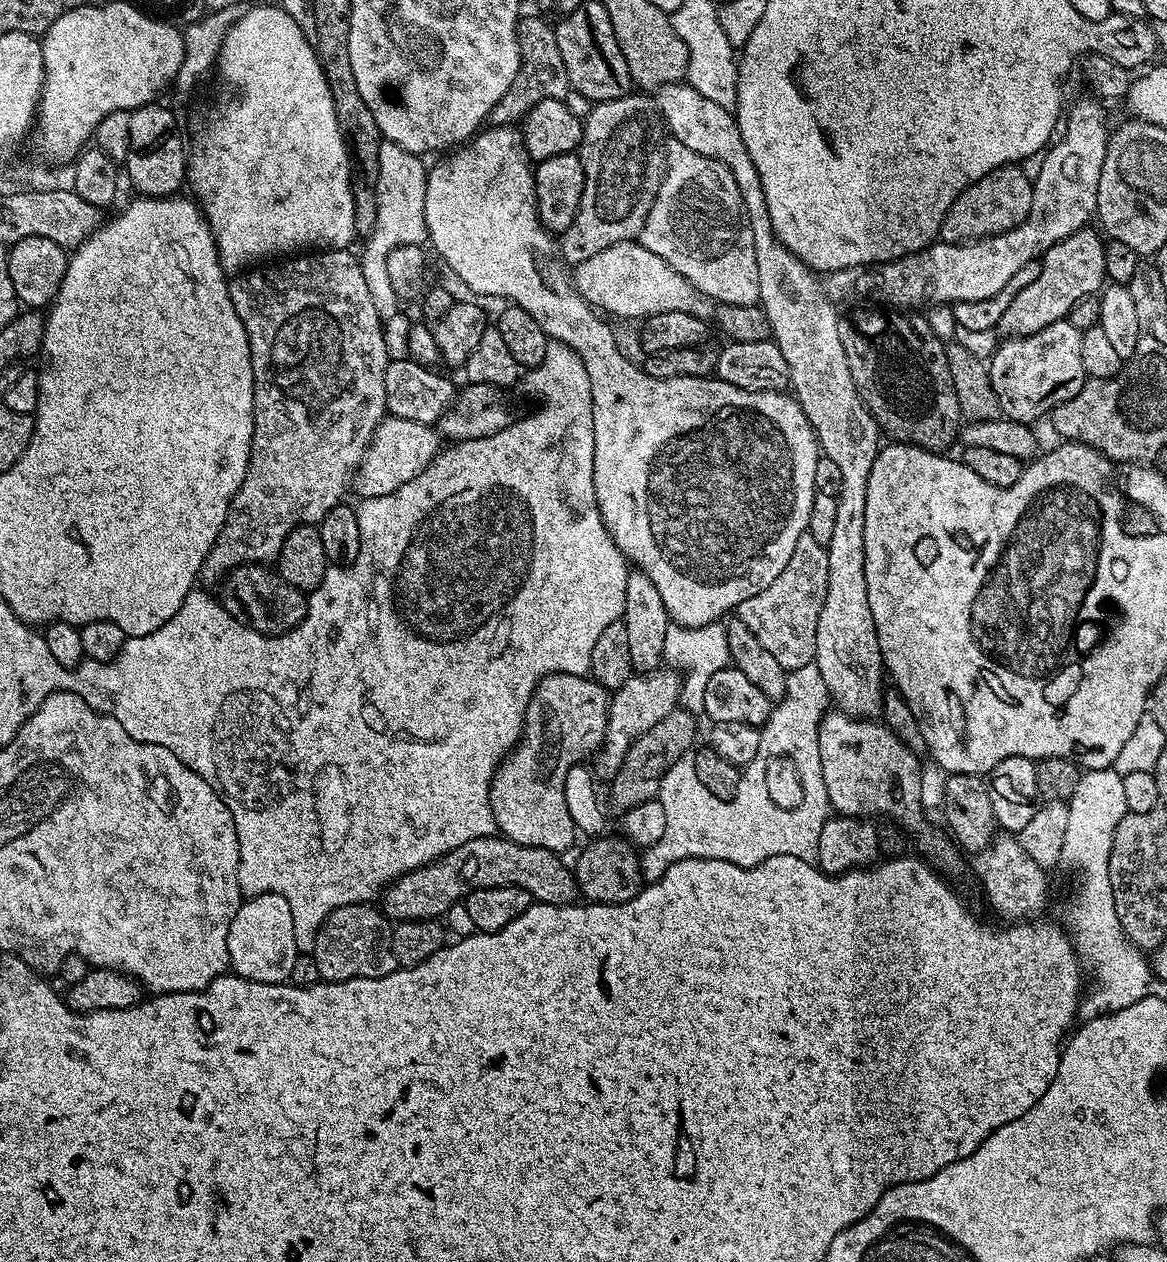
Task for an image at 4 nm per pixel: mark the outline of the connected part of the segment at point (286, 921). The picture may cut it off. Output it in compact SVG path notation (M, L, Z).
M273 892L247 897L234 914L234 922L230 922L230 934L226 934L226 950L228 963L235 975L250 982L285 983L292 975L298 955L290 902L286 902L282 894Z

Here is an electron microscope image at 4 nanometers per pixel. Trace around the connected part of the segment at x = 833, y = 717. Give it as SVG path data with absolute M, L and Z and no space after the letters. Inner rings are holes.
M839 710L829 711L820 723L818 746L821 748L822 775L828 787L828 802L839 815L890 818L891 823L899 824L905 833L914 837L915 851L937 872L948 878L959 874L965 857L956 841L943 827L935 828L924 821L921 757L910 751L883 722L847 716Z

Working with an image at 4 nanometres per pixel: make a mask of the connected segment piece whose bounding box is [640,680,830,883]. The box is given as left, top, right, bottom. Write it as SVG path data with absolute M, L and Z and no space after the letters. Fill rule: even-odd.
M787 680L786 694L780 702L782 710L772 710L771 718L761 727L761 732L770 732L770 742L778 759L781 756L796 756L796 772L788 772L788 768L792 768L788 760L778 760L772 766L760 764L760 768L764 768L769 774L752 776L749 768L754 768L754 763L746 764L741 769L738 790L730 799L724 800L724 806L728 806L724 812L724 836L720 836L720 808L716 808L716 799L719 796L707 790L699 781L693 755L683 755L667 769L658 795L666 815L666 830L659 842L640 856L640 873L645 883L660 880L670 865L688 858L730 861L744 868L753 868L766 858L790 854L808 863L815 863L818 840L830 810L818 810L818 792L810 794L814 788L804 788L802 792L802 784L798 782L800 776L804 776L804 756L800 756L800 736L796 736L796 728L804 728L806 704L808 684L796 684ZM785 775L796 776L796 782L782 778ZM794 786L798 788L794 790Z

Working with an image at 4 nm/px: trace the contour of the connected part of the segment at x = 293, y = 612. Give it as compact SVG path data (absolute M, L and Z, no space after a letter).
M243 564L232 569L223 577L220 586L220 607L225 608L235 620L242 620L249 628L257 628L265 634L288 632L298 627L308 613L305 593L290 586L290 582L280 577L279 571L263 564Z

